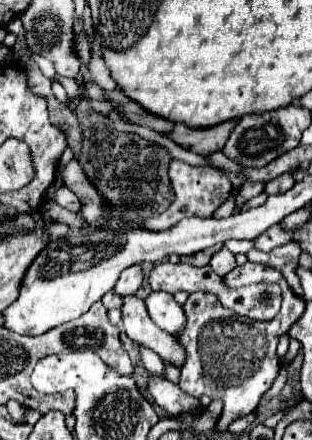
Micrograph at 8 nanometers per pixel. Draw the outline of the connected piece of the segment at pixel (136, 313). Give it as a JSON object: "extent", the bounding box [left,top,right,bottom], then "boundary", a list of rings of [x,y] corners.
{"extent":[122,296,184,366],"boundary":[[[122,296],[122,326],[128,338],[132,338],[136,344],[142,344],[150,350],[154,350],[162,360],[182,366],[184,362],[184,350],[182,346],[164,330],[160,330],[148,316],[144,300],[138,296]]]}

